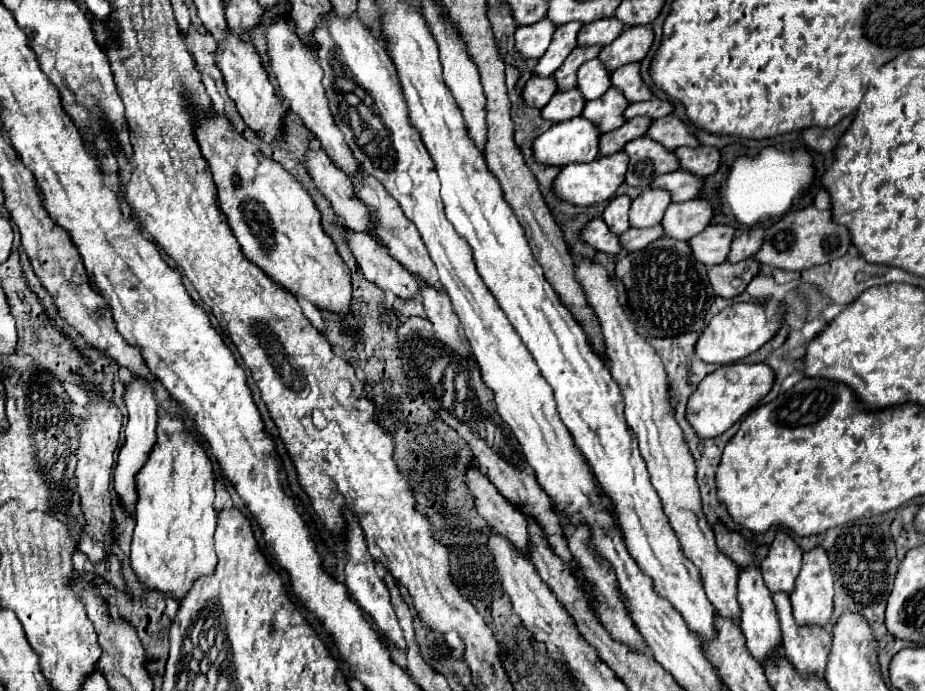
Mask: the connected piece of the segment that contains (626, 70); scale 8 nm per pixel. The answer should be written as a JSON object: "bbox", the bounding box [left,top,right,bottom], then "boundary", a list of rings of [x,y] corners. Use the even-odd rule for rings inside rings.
{"bbox":[610,63,652,103],"boundary":[[[628,63],[628,65],[622,65],[618,67],[616,71],[610,73],[610,79],[612,79],[612,85],[622,89],[626,99],[630,103],[636,103],[636,101],[648,101],[652,97],[652,89],[650,85],[646,85],[642,81],[642,75],[640,75],[640,63]]]}

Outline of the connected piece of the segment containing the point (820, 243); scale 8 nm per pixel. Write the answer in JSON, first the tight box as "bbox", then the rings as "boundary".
{"bbox":[756,207,850,271],"boundary":[[[806,207],[800,211],[786,213],[780,221],[766,229],[766,241],[756,253],[762,265],[780,267],[786,271],[802,271],[812,265],[820,265],[838,257],[844,257],[850,249],[850,231],[844,225],[832,221],[832,211],[820,211],[816,207]]]}

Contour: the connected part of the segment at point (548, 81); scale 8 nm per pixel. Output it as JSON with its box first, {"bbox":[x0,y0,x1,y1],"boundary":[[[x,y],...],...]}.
{"bbox":[522,77,558,109],"boundary":[[[532,77],[526,83],[522,97],[528,105],[538,105],[542,109],[550,101],[550,97],[556,93],[556,89],[558,89],[558,85],[556,85],[554,77]]]}

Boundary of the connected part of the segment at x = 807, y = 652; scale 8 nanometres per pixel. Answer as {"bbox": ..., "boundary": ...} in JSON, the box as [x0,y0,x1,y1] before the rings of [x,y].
{"bbox":[772,593,830,675],"boundary":[[[772,593],[782,629],[782,651],[804,675],[824,675],[830,653],[830,635],[818,625],[798,625],[786,593]]]}

